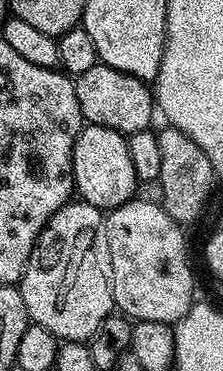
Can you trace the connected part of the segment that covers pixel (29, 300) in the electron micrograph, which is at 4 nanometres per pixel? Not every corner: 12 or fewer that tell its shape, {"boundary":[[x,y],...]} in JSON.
{"boundary":[[67,202],[18,283],[29,319],[88,342],[114,310],[105,211]]}

